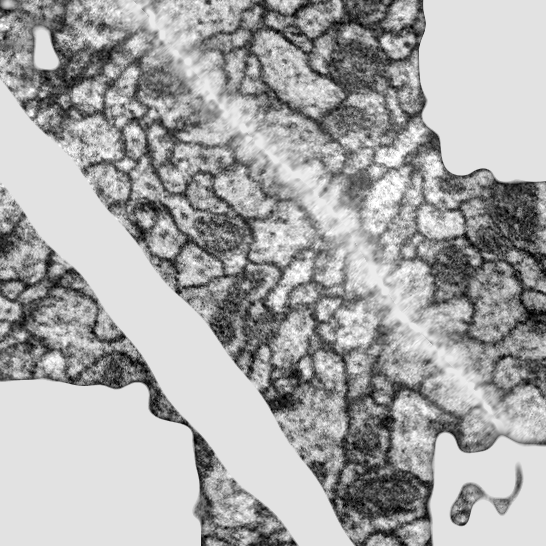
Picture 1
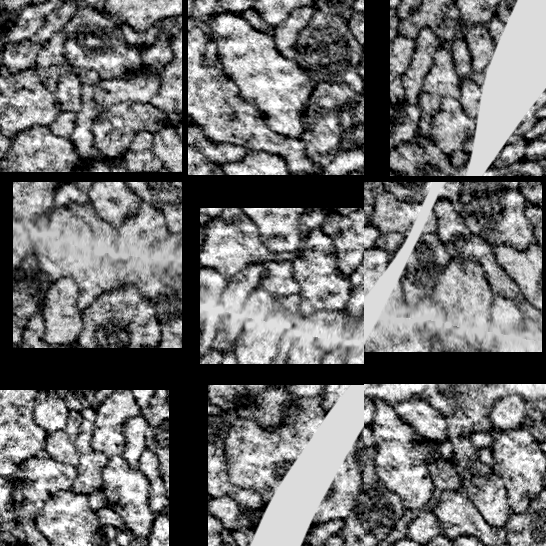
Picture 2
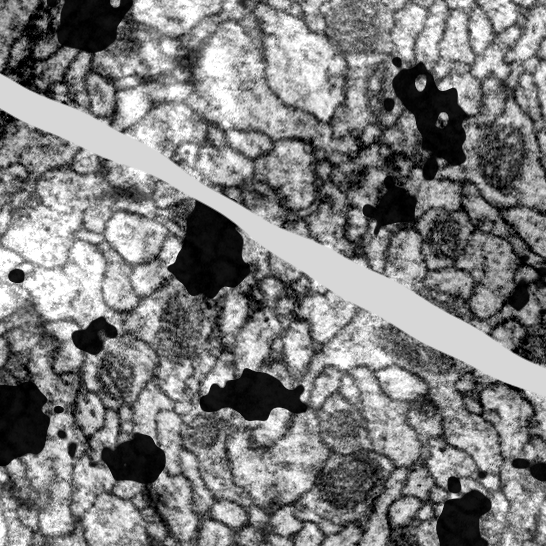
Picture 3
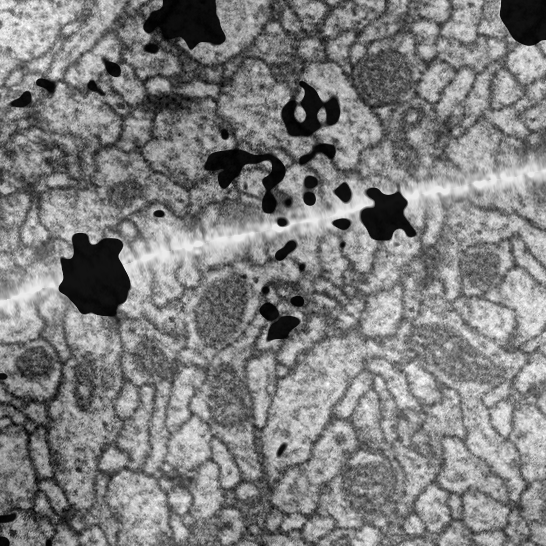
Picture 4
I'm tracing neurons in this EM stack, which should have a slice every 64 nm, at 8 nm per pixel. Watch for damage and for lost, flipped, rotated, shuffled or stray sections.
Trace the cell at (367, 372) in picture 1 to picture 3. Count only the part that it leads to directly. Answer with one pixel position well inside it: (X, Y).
(328, 384)

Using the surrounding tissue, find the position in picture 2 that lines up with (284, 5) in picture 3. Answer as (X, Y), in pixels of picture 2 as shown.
(255, 24)

